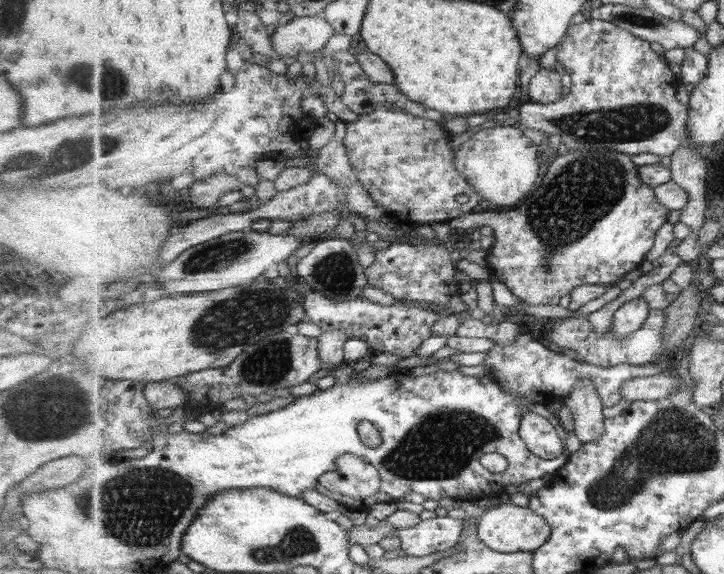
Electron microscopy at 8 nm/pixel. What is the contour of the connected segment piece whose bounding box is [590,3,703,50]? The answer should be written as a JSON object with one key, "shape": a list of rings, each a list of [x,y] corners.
{"shape":[[[603,3],[599,8],[593,9],[590,12],[590,18],[615,23],[619,25],[619,27],[640,36],[643,40],[659,43],[666,50],[673,50],[673,48],[691,48],[691,46],[695,46],[697,40],[703,36],[697,27],[689,25],[687,21],[683,19],[669,19],[653,12],[649,8],[641,9],[625,5]]]}

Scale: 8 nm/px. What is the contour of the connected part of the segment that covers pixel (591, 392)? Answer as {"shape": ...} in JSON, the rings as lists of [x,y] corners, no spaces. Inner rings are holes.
{"shape":[[[581,378],[573,393],[565,398],[565,406],[574,414],[574,435],[584,444],[591,444],[606,432],[603,401],[591,378]]]}

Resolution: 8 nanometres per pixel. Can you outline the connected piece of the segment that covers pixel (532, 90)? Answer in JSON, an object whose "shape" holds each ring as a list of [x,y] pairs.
{"shape":[[[551,68],[541,69],[529,82],[529,98],[541,106],[564,98],[561,74]]]}

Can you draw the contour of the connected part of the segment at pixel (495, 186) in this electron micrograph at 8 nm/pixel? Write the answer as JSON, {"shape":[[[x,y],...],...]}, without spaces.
{"shape":[[[519,126],[481,129],[459,146],[455,165],[473,188],[481,193],[485,204],[495,206],[498,210],[507,210],[529,196],[543,173],[543,163],[539,159],[542,147],[527,138]]]}

